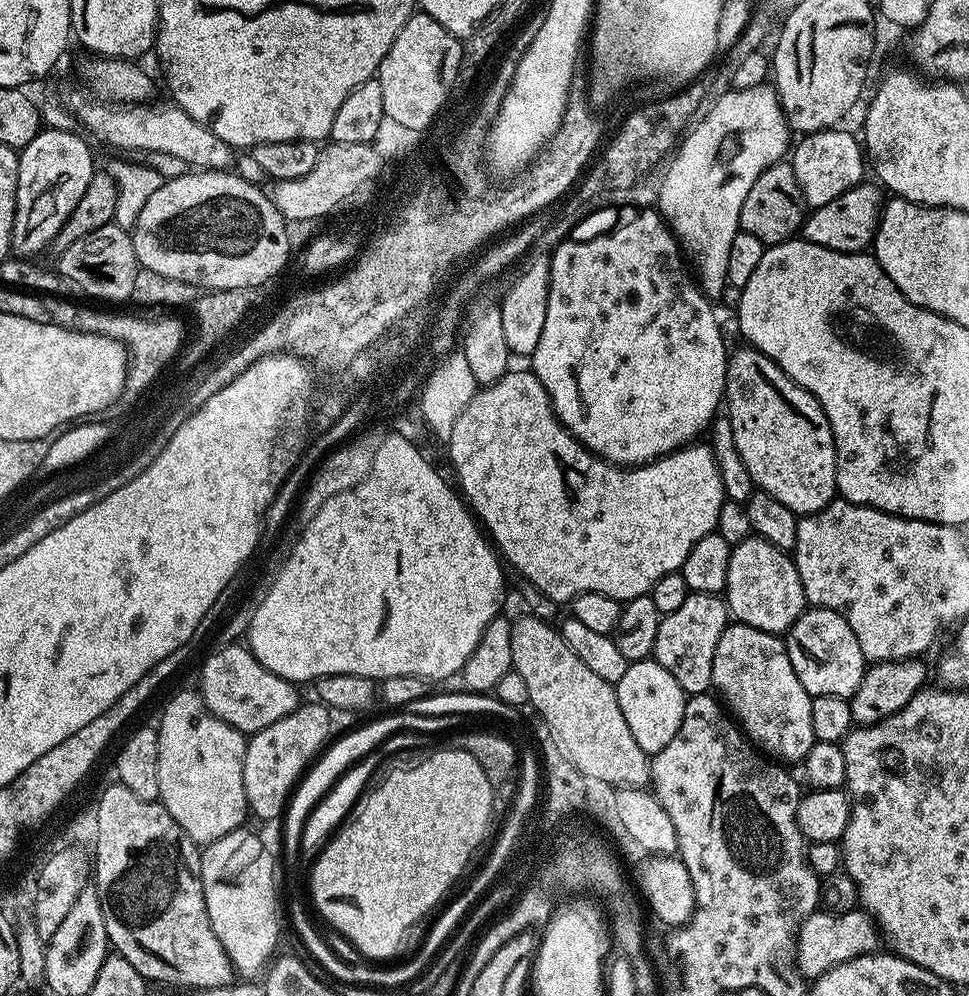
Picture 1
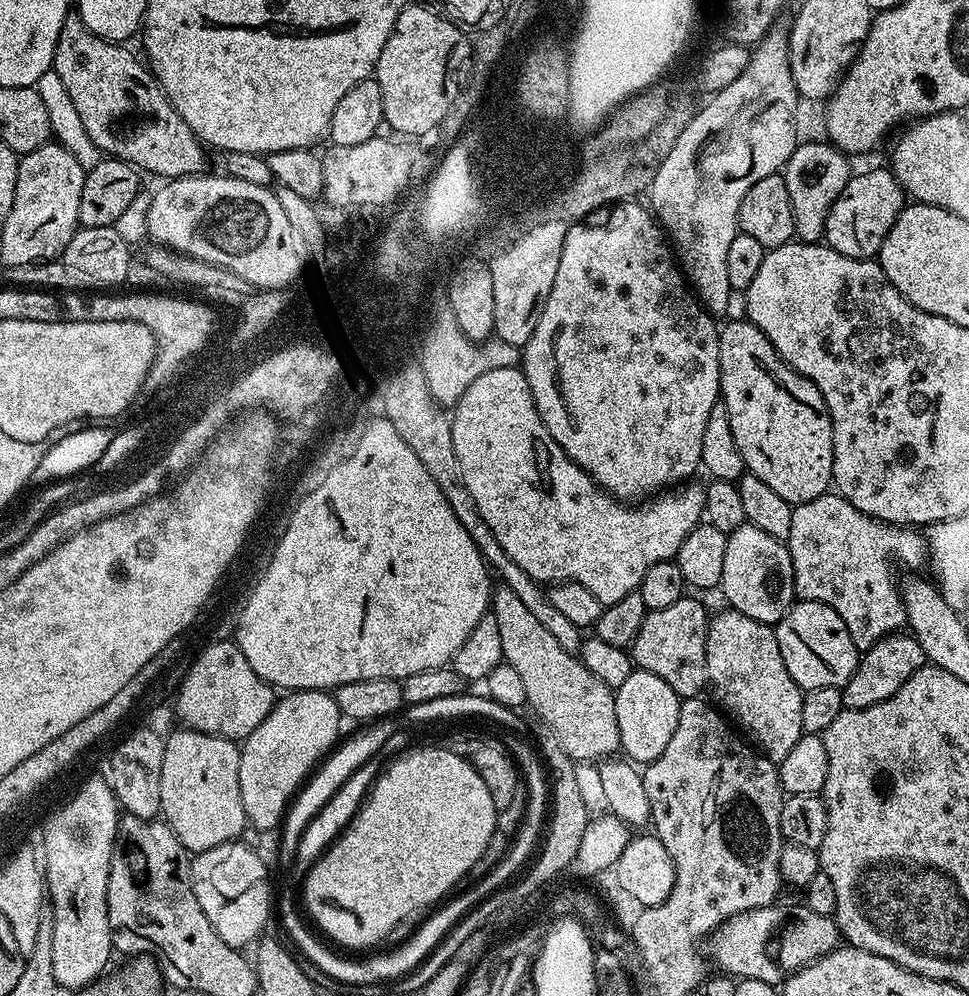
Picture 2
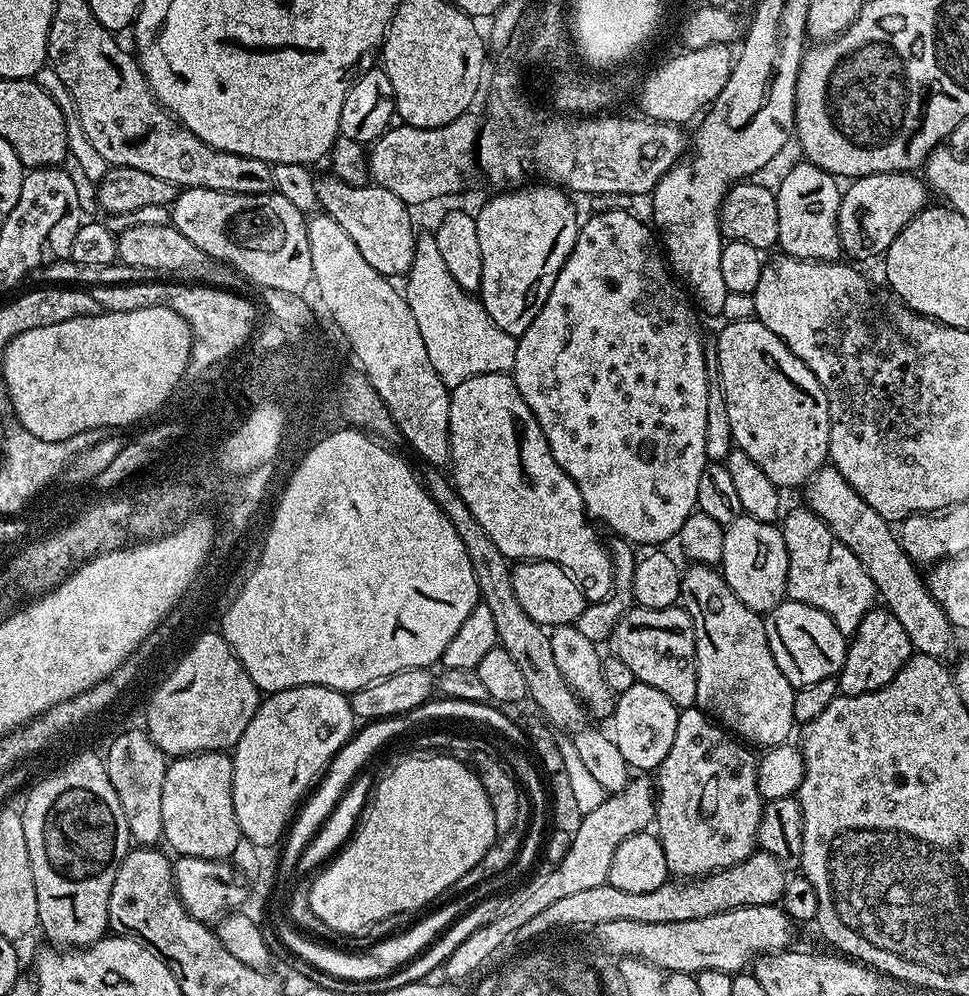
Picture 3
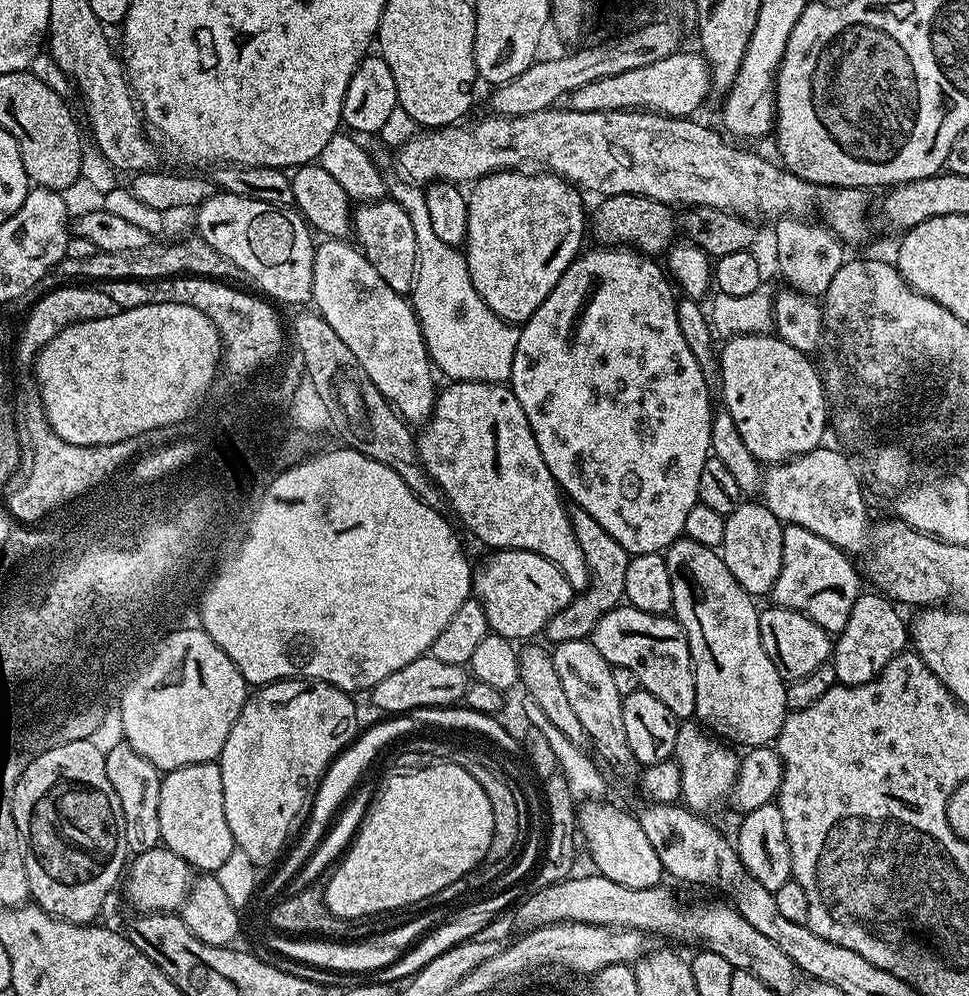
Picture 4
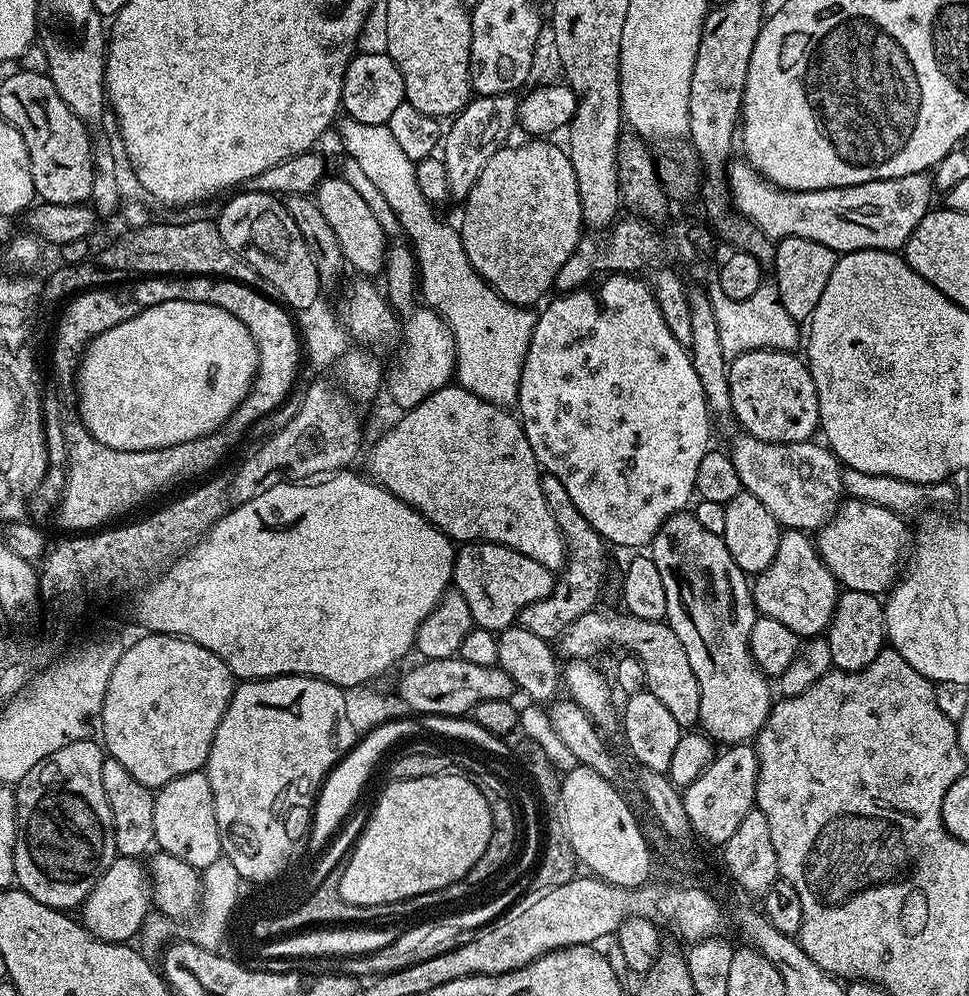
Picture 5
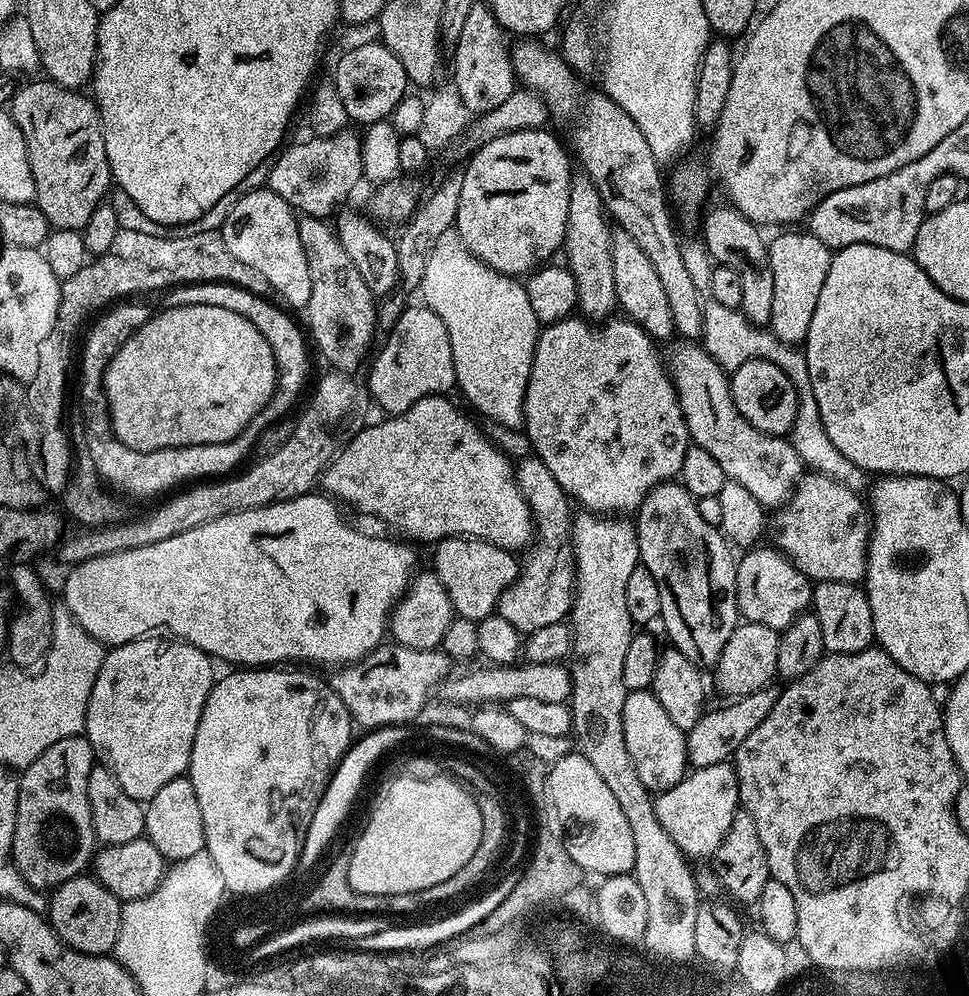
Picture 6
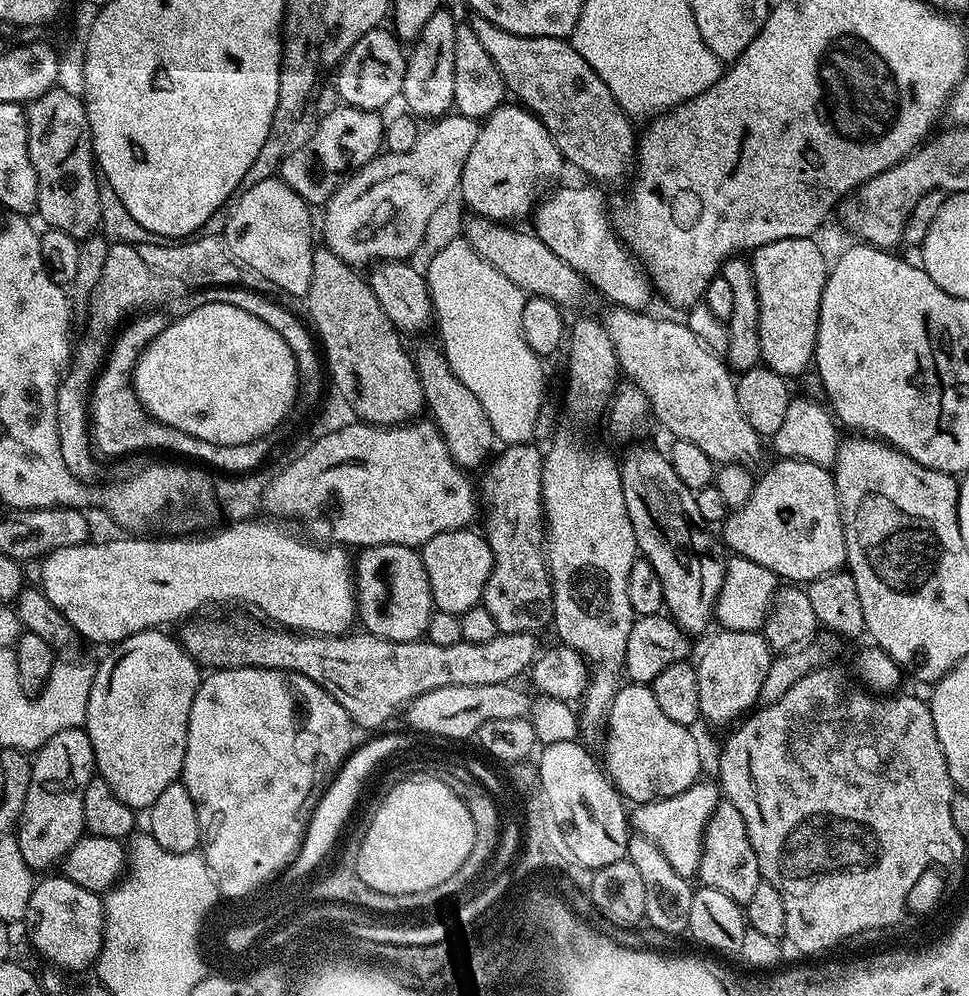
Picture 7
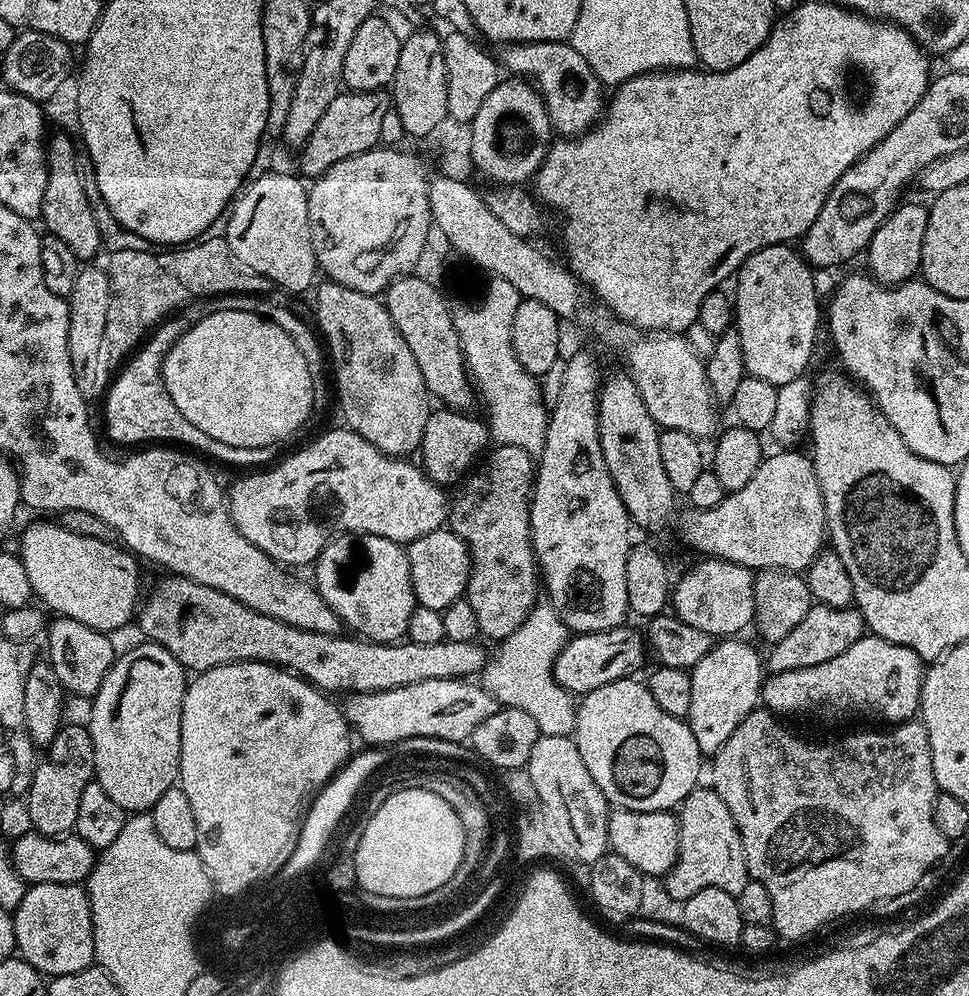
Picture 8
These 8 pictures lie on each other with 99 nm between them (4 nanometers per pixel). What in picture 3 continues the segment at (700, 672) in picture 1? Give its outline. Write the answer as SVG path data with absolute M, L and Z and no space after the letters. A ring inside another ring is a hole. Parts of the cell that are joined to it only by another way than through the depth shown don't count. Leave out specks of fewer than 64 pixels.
M634 606L618 622L610 641L611 651L634 673L637 682L646 686L654 686L654 690L662 690L670 702L674 702L677 709L691 708L696 703L696 691L698 690L698 674L696 673L696 639L694 638L694 622L690 614L682 606L675 608L663 608L662 610L650 610Z

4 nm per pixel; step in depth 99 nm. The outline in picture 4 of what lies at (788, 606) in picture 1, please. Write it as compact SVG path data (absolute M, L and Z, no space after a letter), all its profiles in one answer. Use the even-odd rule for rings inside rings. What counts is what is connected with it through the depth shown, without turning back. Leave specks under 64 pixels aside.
M741 502L726 518L726 534L722 545L724 561L730 574L734 574L734 578L738 578L738 586L742 586L742 590L749 592L753 598L767 597L778 578L778 570L782 570L782 534L784 530L785 525L763 502Z

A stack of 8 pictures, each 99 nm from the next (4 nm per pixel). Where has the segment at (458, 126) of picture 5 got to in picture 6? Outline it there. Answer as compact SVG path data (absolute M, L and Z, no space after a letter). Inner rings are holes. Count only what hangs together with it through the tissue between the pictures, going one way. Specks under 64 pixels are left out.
M448 175L432 192L432 194L419 206L413 213L411 219L405 223L405 228L399 238L396 240L396 253L398 254L399 266L399 285L398 289L388 293L377 305L376 326L377 331L382 334L391 332L402 316L402 312L407 308L408 299L406 294L413 294L419 289L422 275L426 272L427 259L434 250L435 243L438 242L442 234L447 229L452 228L456 223L458 206L460 205L460 196L462 190L462 175Z

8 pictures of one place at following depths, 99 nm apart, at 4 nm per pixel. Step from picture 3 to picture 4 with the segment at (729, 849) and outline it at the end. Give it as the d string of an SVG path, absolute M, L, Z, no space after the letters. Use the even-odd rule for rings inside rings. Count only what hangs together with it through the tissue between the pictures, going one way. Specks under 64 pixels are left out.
M684 722L677 727L674 759L682 774L680 795L690 811L708 814L711 808L718 807L723 800L726 800L740 772L741 757L736 756L736 752L735 747L709 734L699 723Z

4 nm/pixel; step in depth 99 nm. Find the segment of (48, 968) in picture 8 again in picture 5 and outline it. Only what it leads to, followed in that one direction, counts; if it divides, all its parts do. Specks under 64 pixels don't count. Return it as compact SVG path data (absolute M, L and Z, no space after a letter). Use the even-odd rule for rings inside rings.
M117 855L108 869L98 878L83 904L78 909L78 919L84 929L102 942L127 944L132 935L149 919L148 908L153 907L152 894L146 883L146 872L135 856ZM148 916L148 917L147 917Z

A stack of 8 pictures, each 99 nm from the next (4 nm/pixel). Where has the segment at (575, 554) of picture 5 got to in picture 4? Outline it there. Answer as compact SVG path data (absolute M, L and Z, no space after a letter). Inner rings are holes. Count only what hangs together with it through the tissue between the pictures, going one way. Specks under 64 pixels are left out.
M569 503L568 516L572 520L572 529L578 538L578 546L582 546L582 554L588 559L590 579L588 587L583 592L573 595L566 610L554 614L554 618L550 618L550 622L544 627L543 635L548 636L547 643L552 646L591 637L594 626L598 626L604 615L617 608L624 600L626 566L630 559L630 553L622 546L618 546L618 542L614 542L614 538L610 538L610 534L606 534L606 530L602 530L602 526L598 526L598 522L590 518L590 514L586 514L586 510Z

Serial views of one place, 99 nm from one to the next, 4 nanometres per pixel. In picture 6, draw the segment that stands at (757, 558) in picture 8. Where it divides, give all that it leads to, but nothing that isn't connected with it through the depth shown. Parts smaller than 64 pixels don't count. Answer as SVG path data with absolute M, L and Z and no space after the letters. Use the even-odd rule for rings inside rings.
M808 474L797 484L792 499L783 505L770 520L771 543L779 548L792 565L802 574L806 574L809 580L819 582L850 582L855 584L863 581L864 572L868 568L868 537L870 535L870 512L862 501L861 493L841 486L834 482L834 478L826 478L819 474Z

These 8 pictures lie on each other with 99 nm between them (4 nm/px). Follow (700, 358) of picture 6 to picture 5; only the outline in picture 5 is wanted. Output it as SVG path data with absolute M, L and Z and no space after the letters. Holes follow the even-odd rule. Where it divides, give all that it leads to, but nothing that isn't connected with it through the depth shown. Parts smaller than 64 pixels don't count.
M747 434L739 435L731 437L733 440L730 455L734 470L738 470L741 489L754 494L754 498L758 498L758 502L762 502L762 506L766 506L766 510L774 514L781 529L819 530L841 503L844 492L842 465L831 448L812 440L803 440L801 444L771 444Z

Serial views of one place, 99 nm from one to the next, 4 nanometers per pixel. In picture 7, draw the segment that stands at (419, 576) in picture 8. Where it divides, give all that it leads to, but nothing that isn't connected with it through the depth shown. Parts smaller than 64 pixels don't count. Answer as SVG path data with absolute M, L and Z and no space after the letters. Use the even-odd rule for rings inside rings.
M466 527L453 532L443 532L434 538L430 538L430 542L426 542L419 549L422 566L426 570L426 578L430 578L430 594L432 595L433 605L441 612L454 614L458 617L466 610L477 607L483 601L484 587L490 578L490 570L492 569L490 546L485 542L479 531L472 531L471 527Z

